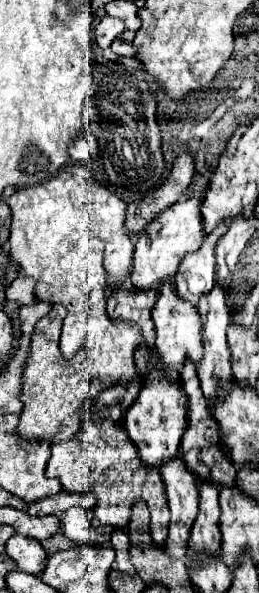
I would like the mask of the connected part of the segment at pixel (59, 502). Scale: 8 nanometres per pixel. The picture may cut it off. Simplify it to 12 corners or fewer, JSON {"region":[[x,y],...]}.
{"region":[[57,492],[29,504],[31,516],[95,508],[95,494]]}

